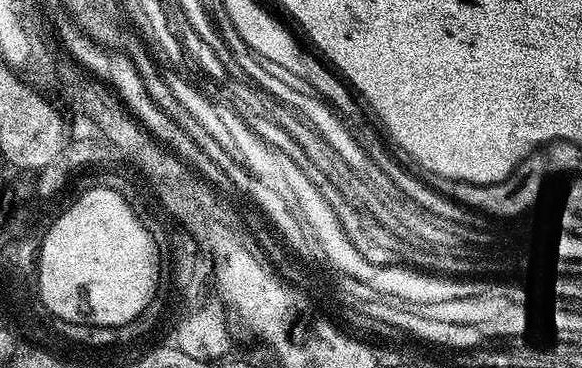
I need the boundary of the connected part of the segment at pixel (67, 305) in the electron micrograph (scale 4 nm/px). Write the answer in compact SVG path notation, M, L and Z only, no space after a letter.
M101 187L95 188L92 192L79 194L66 209L63 209L57 217L52 218L47 231L47 239L43 239L41 255L35 266L35 274L37 273L35 282L42 304L55 309L60 316L72 318L75 323L115 323L118 325L124 317L133 317L137 313L136 309L141 305L141 297L147 295L150 275L155 263L155 254L149 250L146 237L139 231L139 223L140 219L136 217L135 211L128 205L127 199L123 199L123 196L119 195L118 191Z

